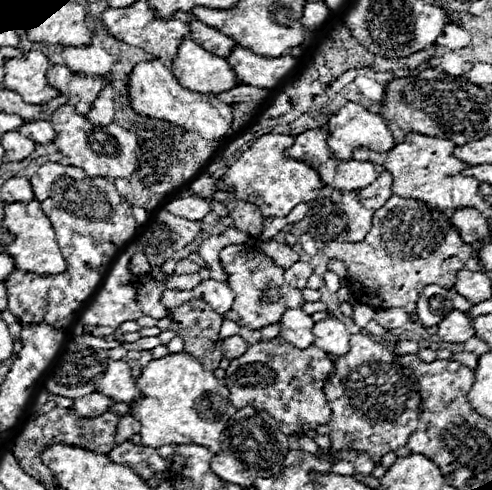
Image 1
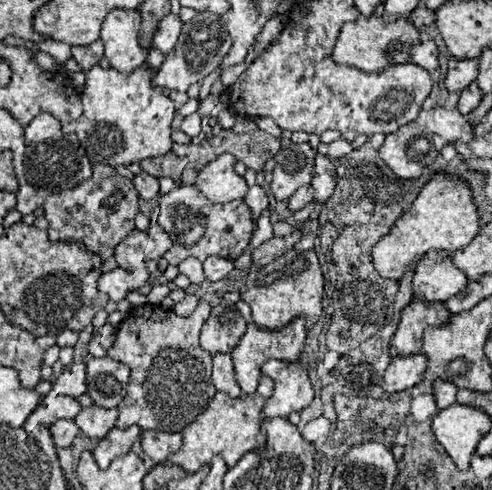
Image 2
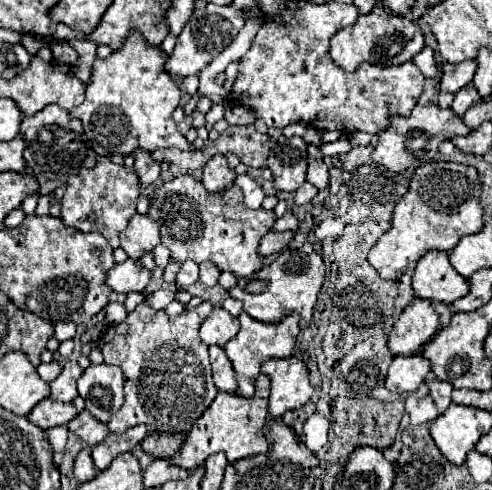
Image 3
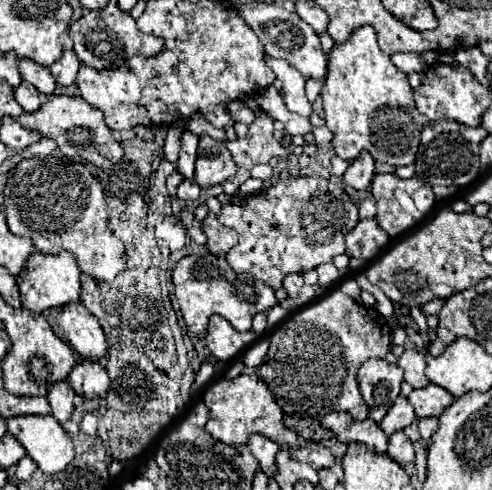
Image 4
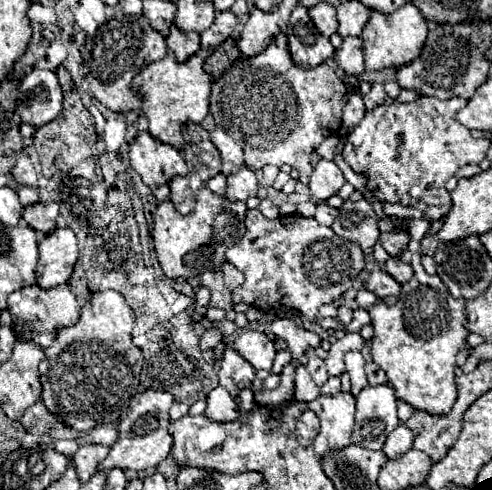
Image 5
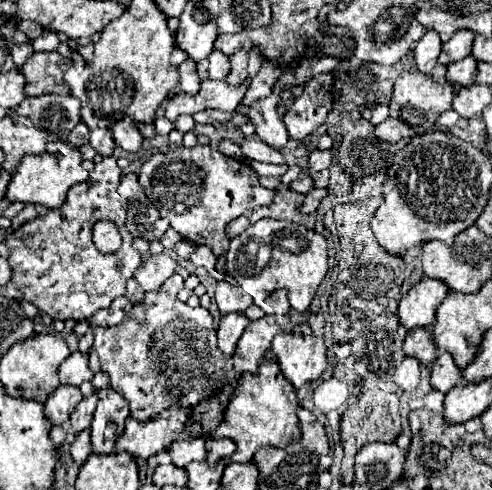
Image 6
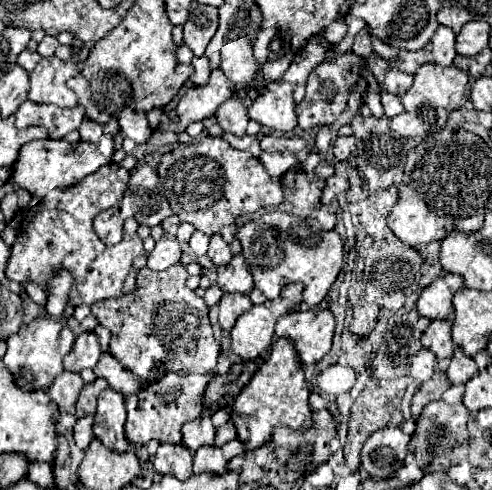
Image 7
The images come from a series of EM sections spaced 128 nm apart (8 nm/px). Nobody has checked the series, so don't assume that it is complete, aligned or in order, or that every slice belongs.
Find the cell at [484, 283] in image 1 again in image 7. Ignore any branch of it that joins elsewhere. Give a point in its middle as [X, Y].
[87, 402]

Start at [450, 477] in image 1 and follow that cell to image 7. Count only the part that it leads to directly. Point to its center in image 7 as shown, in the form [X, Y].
[0, 313]

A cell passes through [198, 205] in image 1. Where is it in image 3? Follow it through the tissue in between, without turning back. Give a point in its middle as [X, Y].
[304, 195]

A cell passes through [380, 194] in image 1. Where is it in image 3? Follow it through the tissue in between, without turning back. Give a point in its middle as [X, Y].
[223, 372]

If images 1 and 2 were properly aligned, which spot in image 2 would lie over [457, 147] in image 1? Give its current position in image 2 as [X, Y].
[222, 477]

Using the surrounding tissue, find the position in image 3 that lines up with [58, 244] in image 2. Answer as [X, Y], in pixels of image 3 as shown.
[62, 238]

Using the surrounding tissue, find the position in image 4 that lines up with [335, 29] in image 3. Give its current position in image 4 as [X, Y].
[159, 32]

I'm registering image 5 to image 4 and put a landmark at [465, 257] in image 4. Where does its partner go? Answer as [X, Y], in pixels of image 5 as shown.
[445, 125]

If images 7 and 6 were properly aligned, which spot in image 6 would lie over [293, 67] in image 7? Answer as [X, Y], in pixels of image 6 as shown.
[279, 67]

